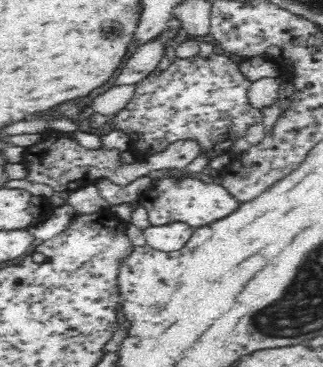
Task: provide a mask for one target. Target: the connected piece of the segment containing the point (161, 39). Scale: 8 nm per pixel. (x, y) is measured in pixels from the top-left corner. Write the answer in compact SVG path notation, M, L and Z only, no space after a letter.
M172 19L169 27L154 41L138 47L132 57L126 61L126 65L120 69L115 85L134 85L141 79L148 77L152 71L158 68L159 61L165 54L165 46L170 38L173 38L180 30L180 24Z

